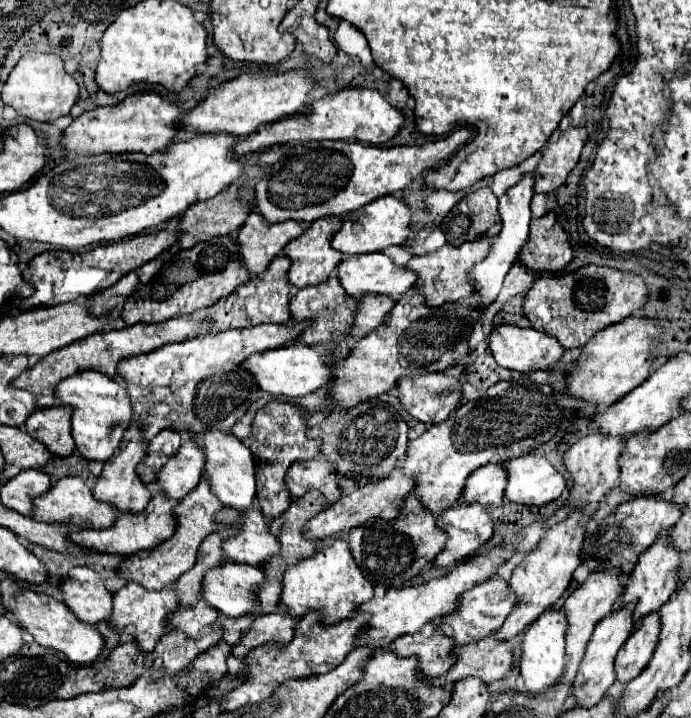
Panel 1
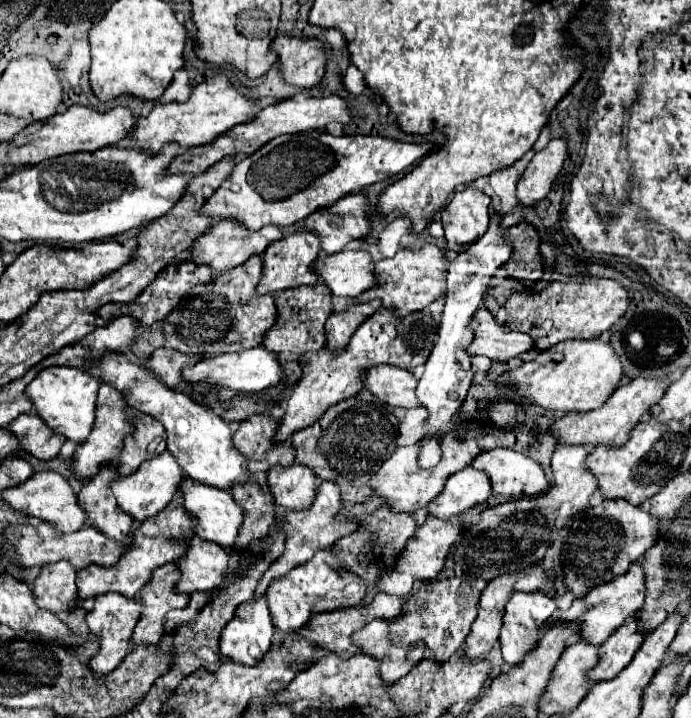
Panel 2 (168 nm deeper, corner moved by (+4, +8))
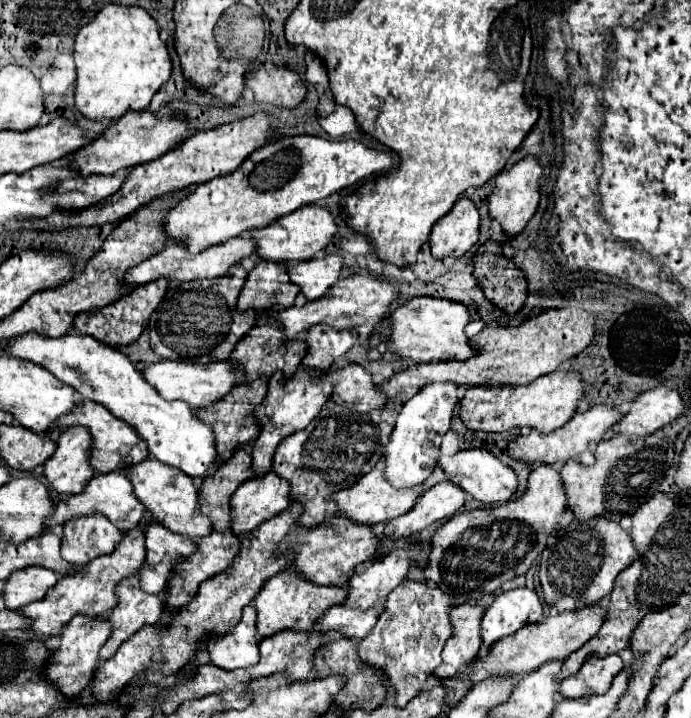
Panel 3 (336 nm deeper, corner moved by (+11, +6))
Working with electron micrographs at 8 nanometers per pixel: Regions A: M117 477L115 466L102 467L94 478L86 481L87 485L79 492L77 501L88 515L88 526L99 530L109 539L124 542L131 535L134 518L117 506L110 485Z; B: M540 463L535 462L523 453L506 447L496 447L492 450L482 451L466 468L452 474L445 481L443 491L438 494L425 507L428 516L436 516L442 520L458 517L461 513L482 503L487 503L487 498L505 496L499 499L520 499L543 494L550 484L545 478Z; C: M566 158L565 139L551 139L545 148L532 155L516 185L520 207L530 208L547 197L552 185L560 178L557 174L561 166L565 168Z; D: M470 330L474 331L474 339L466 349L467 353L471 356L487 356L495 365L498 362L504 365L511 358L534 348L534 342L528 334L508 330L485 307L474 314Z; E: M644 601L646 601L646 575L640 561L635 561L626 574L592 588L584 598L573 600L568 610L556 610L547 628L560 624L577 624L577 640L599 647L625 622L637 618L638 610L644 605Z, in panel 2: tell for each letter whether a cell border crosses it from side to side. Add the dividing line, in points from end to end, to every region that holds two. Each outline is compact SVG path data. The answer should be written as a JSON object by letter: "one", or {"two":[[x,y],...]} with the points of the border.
{"A":"one","B":{"two":[[470,465],[486,475],[490,482],[491,494],[493,496]]},"C":"one","D":"one","E":"one"}

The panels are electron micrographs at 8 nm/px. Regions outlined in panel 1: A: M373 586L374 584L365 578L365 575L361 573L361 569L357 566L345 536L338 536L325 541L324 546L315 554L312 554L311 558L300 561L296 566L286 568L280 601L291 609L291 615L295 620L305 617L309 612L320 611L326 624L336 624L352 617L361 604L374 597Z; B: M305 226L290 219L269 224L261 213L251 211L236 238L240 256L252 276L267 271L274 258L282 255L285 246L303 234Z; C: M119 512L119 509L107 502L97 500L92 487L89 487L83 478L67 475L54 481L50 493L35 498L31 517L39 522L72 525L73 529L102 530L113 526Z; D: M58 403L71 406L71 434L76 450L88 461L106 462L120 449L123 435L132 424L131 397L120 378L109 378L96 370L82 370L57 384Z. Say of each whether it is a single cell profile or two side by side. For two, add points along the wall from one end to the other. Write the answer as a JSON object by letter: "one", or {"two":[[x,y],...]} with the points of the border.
{"A":"one","B":"one","C":"one","D":"one"}

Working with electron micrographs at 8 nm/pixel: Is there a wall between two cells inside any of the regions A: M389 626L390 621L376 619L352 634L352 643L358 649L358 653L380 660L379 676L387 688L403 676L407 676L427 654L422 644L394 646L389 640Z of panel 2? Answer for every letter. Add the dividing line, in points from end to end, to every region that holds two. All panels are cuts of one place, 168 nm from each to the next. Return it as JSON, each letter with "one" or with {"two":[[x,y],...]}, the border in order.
{"A":"one"}

